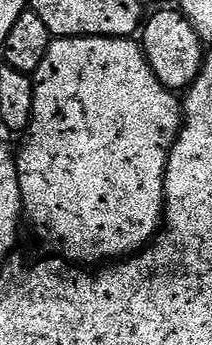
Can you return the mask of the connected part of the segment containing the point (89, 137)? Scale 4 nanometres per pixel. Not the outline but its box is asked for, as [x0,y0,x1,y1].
[16,37,182,267]

